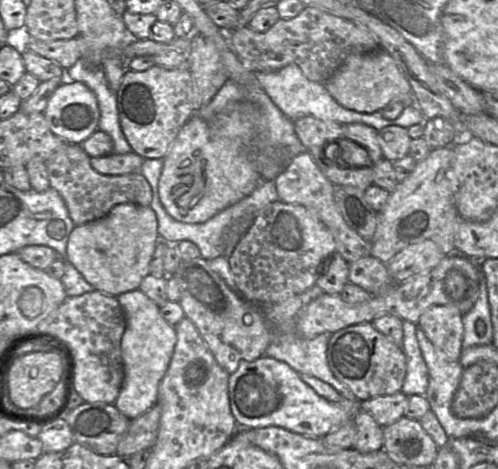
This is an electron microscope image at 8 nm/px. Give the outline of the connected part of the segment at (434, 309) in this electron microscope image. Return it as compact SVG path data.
M444 305L431 306L421 314L417 325L443 357L459 361L464 326L458 309Z

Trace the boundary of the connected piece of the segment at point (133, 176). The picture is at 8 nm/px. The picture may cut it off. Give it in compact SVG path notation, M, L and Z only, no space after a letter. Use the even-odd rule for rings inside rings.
M66 144L46 161L50 187L63 198L75 226L103 218L119 204L150 205L152 190L143 175L136 173L103 175L91 167L90 159L80 145Z

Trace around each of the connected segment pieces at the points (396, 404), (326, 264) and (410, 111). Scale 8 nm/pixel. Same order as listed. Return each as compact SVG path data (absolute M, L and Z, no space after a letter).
M402 391L359 402L359 407L371 414L382 427L389 426L404 417L407 406L408 396Z
M337 252L324 259L319 267L316 284L324 293L340 295L349 282L349 263Z
M293 63L275 72L255 72L255 76L271 101L292 121L304 116L312 116L319 120L332 121L339 124L363 123L375 128L377 131L390 125L408 128L417 123L422 124L425 121L425 117L415 102L407 104L395 119L384 118L381 111L363 113L347 109L329 94L323 83L307 79L300 67Z

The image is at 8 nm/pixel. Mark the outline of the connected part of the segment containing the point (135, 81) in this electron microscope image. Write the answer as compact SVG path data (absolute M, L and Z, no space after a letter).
M155 64L141 72L127 70L117 92L117 109L121 130L133 152L144 159L163 159L182 126L194 115L189 69L167 69Z

